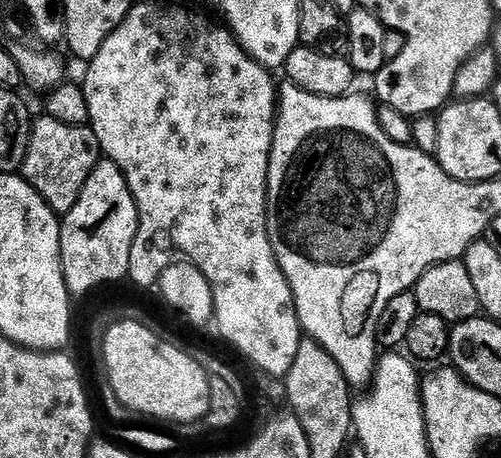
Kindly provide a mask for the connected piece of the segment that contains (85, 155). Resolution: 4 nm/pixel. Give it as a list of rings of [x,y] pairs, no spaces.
[[[45,116],[35,117],[30,131],[30,143],[20,171],[30,187],[49,204],[55,214],[65,216],[80,200],[88,176],[100,160],[98,141],[89,125],[69,126]]]

